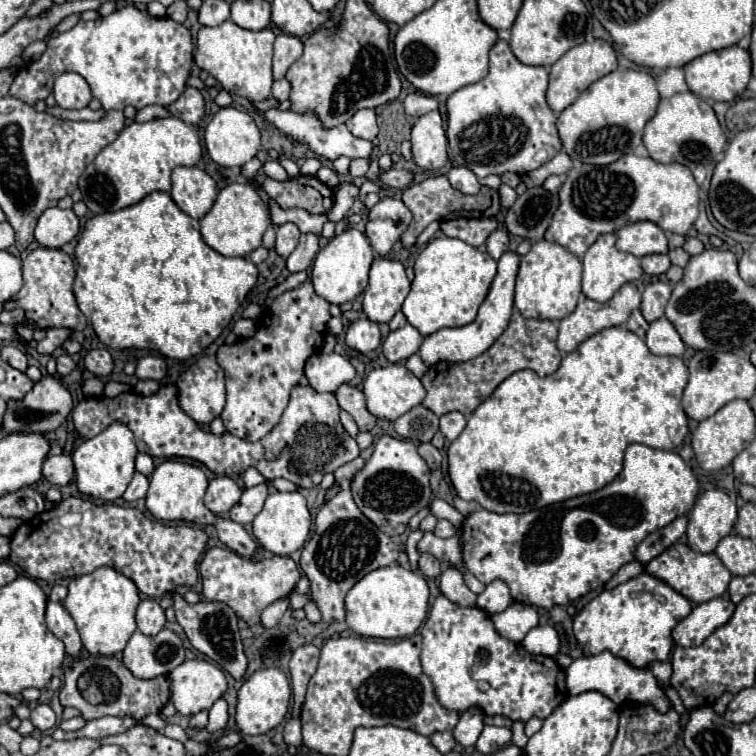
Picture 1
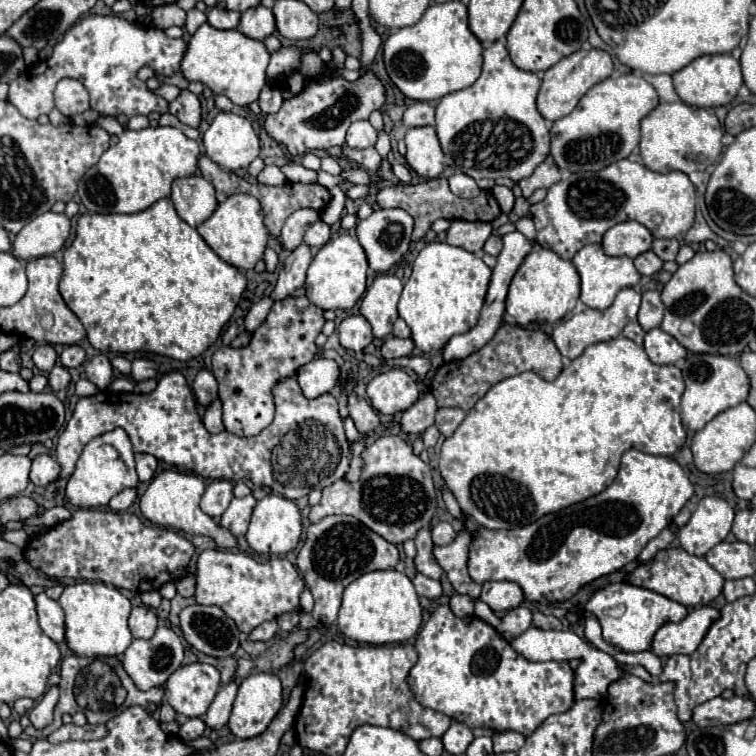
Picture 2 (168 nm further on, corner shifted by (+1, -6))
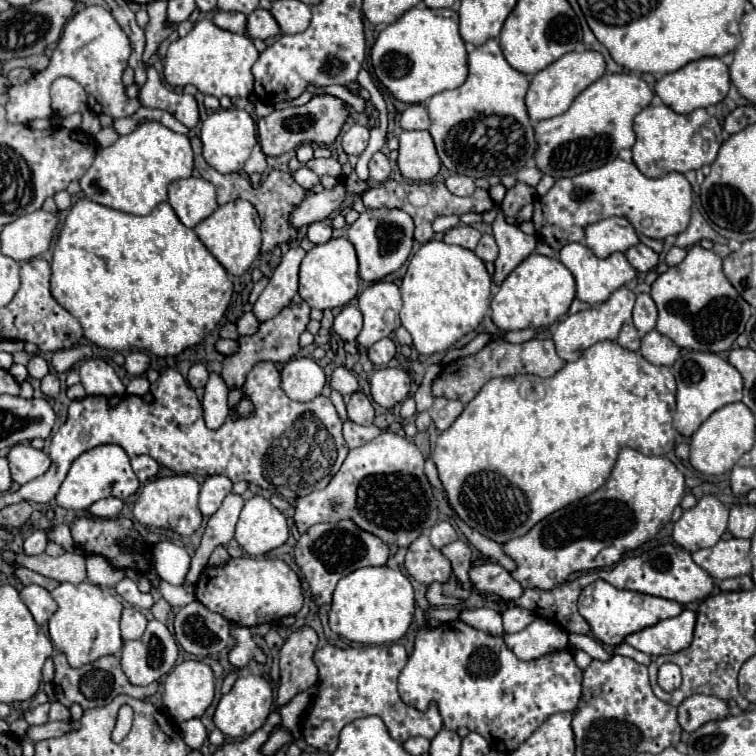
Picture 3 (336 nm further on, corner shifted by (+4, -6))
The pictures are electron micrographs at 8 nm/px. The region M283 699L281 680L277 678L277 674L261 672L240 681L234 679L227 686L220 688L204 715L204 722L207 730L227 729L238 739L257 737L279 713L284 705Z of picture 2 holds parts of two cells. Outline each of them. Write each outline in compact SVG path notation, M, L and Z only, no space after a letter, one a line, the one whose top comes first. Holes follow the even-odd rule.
M261 672L249 675L246 679L239 681L238 693L225 729L238 739L257 737L267 729L271 720L279 713L284 705L283 699L281 680L277 678L277 674Z
M236 679L229 682L227 686L222 686L215 699L211 702L207 714L204 715L204 722L207 730L223 731L231 716L232 705L238 693L239 681Z

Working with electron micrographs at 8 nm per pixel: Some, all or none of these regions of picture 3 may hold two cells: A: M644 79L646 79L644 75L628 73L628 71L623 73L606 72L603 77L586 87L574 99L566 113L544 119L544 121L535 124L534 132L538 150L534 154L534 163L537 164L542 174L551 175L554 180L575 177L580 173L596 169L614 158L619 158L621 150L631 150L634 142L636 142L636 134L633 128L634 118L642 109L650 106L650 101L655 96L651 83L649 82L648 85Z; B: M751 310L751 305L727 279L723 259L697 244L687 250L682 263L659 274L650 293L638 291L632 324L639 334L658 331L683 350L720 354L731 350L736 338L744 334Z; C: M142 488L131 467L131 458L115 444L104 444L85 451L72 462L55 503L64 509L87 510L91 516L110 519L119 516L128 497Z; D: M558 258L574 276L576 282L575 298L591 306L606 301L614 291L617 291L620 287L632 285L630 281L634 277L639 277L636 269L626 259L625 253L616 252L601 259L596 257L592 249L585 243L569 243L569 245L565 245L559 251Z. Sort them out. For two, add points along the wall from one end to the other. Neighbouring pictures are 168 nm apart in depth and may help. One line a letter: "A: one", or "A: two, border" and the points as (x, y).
A: one
B: two, border (648, 293), (656, 308), (655, 329)
C: two, border (125, 501), (118, 496), (107, 496), (96, 500), (87, 510)
D: one

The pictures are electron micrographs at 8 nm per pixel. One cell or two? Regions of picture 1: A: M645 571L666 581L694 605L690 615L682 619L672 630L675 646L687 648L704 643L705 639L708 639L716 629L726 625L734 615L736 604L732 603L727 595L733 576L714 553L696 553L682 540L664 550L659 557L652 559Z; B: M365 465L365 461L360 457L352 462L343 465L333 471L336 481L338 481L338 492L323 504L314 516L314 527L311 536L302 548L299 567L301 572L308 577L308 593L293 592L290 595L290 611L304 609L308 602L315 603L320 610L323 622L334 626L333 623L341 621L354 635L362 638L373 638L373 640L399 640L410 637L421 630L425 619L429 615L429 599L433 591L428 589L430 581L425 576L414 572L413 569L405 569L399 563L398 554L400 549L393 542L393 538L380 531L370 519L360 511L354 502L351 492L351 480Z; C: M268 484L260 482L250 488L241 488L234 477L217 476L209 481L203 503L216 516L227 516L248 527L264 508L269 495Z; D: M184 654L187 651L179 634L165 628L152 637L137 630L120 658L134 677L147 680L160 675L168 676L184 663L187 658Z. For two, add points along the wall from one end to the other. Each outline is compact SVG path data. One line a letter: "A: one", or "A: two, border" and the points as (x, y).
A: two, border (726, 595), (717, 596), (694, 605)
B: two, border (396, 563), (393, 562), (371, 570), (345, 595), (345, 622)
C: two, border (243, 488), (239, 501), (227, 515)
D: one

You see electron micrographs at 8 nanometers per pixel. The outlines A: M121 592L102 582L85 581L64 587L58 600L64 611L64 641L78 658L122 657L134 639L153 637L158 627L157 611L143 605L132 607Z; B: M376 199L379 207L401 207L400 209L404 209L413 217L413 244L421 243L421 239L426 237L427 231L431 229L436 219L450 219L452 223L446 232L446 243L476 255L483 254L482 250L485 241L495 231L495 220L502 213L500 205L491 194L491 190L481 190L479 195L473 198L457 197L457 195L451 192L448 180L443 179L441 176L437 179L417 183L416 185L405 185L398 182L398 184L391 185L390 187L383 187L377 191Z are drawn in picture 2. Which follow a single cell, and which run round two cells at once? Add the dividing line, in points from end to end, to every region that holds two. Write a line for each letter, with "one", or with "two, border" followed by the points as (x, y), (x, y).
A: two, border (132, 607), (128, 615), (127, 626), (134, 638)
B: two, border (452, 220), (482, 220), (493, 223)

